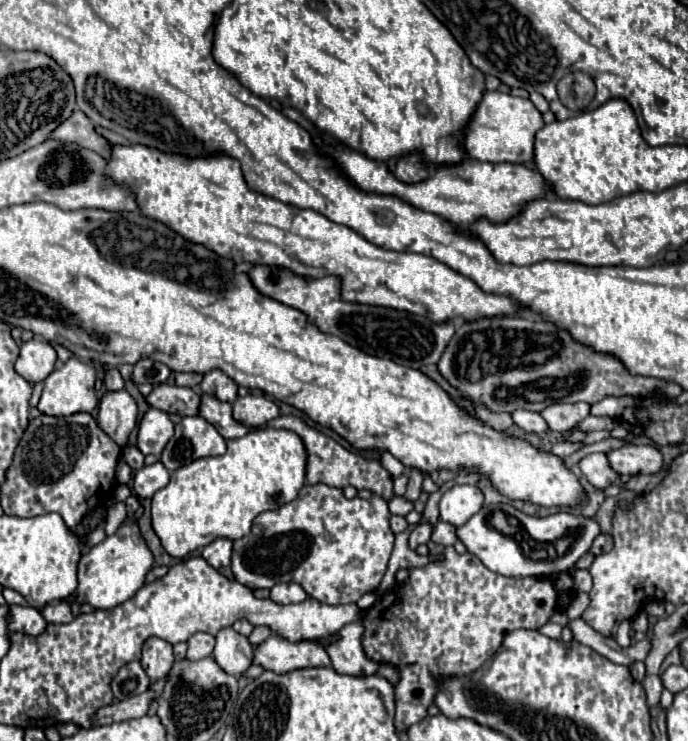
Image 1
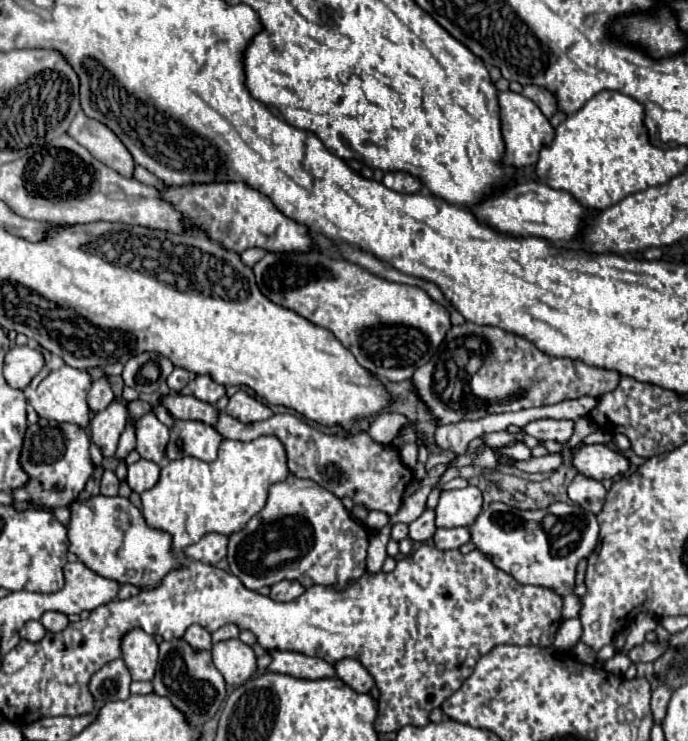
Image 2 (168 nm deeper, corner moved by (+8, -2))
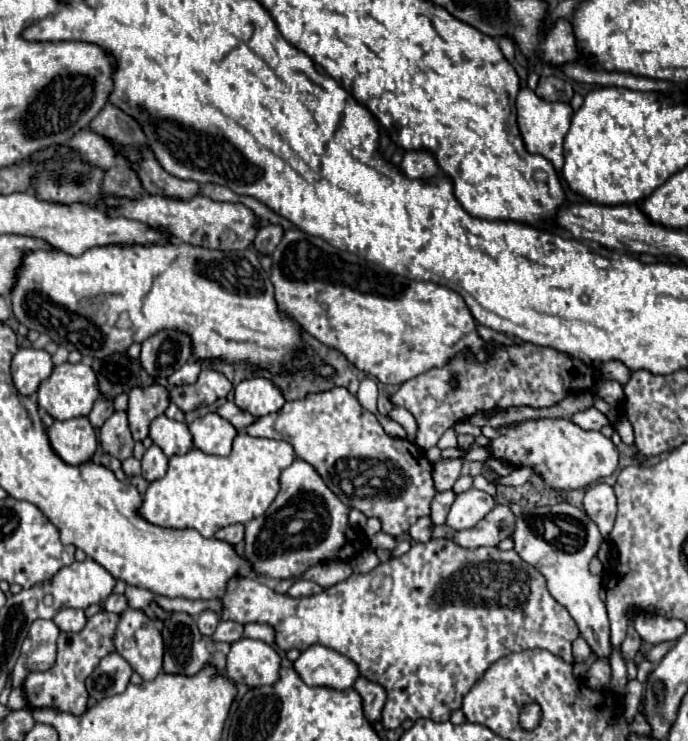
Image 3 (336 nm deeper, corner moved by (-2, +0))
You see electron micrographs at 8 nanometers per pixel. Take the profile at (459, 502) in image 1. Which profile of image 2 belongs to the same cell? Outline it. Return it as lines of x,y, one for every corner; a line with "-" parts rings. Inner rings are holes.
476,486
442,492
436,506
438,528
470,526
482,512
482,492

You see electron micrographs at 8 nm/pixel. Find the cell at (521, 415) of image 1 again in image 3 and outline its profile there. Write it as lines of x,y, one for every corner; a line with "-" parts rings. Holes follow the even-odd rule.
592,406
592,408
572,414
570,422
576,422
576,426
580,426
582,430
600,430
604,424
608,424
608,418

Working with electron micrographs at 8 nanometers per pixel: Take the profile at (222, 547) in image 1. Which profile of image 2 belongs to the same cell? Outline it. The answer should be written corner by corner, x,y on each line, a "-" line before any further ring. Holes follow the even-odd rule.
210,532
210,534
202,536
196,544
188,546
184,550
184,554
188,558
192,558
192,560
198,560
198,562
214,566
226,556
226,548
228,548
228,536
218,534
218,532

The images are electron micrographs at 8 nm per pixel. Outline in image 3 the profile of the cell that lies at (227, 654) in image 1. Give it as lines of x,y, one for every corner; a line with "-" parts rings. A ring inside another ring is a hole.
240,638
232,644
228,654
228,678
236,684
264,686
278,680
280,656
262,640

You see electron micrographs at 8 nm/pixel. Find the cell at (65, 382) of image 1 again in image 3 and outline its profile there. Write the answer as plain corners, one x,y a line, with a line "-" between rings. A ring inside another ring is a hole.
64,362
56,366
54,372
40,384
38,406
42,406
56,420
70,420
78,416
88,416
98,396
100,396
100,390
98,390
96,374
92,372
92,368
84,362
78,362
78,364

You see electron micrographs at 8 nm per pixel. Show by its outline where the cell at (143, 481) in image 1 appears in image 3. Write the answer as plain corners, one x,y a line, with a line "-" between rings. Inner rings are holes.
152,444
142,456
142,476
148,482
154,482
160,480
166,474
166,470
168,470
168,458
156,444

